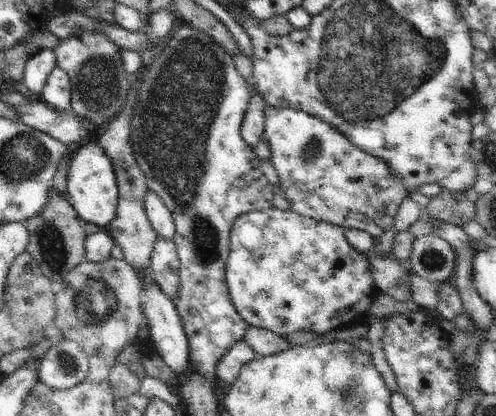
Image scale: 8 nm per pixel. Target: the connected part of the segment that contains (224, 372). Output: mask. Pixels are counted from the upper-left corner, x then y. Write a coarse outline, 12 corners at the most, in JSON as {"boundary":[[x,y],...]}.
{"boundary":[[243,340],[217,362],[222,386],[230,386],[243,366],[259,356]]}

